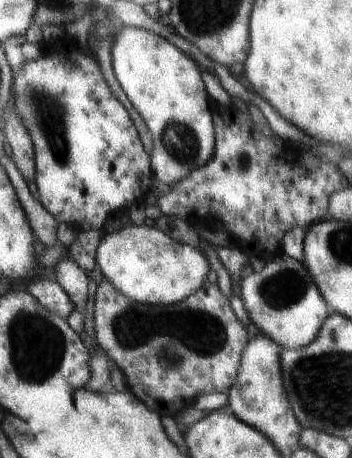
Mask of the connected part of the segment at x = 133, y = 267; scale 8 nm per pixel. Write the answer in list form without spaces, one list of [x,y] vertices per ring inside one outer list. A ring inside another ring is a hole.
[[[131,224],[112,234],[104,233],[96,248],[95,265],[98,265],[103,279],[111,282],[122,295],[129,297],[133,302],[157,306],[178,304],[185,300],[202,287],[204,277],[208,273],[208,261],[204,259],[199,248],[194,248],[189,244],[182,245],[170,239],[168,235],[164,235],[157,227],[149,227],[146,224],[141,226]]]

